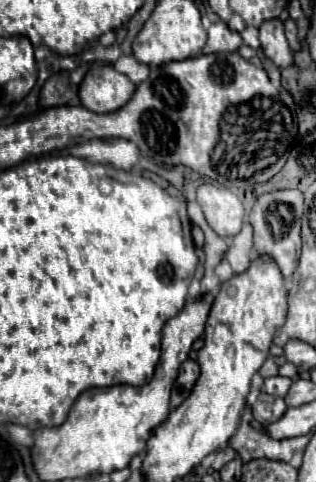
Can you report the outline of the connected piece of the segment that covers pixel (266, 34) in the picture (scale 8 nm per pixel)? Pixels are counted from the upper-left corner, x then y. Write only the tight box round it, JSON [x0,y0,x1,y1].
[260,19,292,67]

